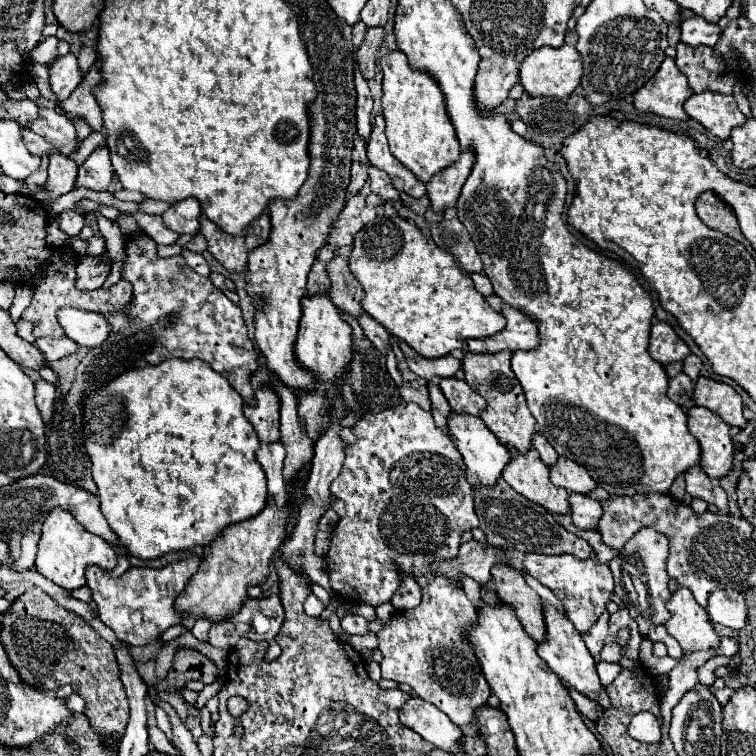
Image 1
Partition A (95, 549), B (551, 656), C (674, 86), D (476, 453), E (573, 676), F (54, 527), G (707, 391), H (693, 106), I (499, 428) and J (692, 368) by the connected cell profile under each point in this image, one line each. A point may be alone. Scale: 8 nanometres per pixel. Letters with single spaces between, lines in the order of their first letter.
A F
B E
C
D
G
H
I
J

